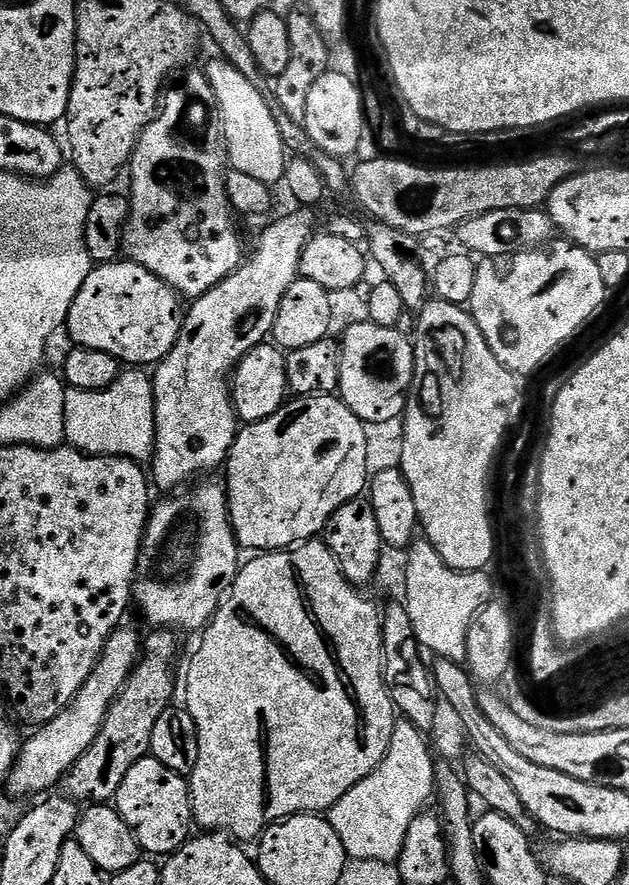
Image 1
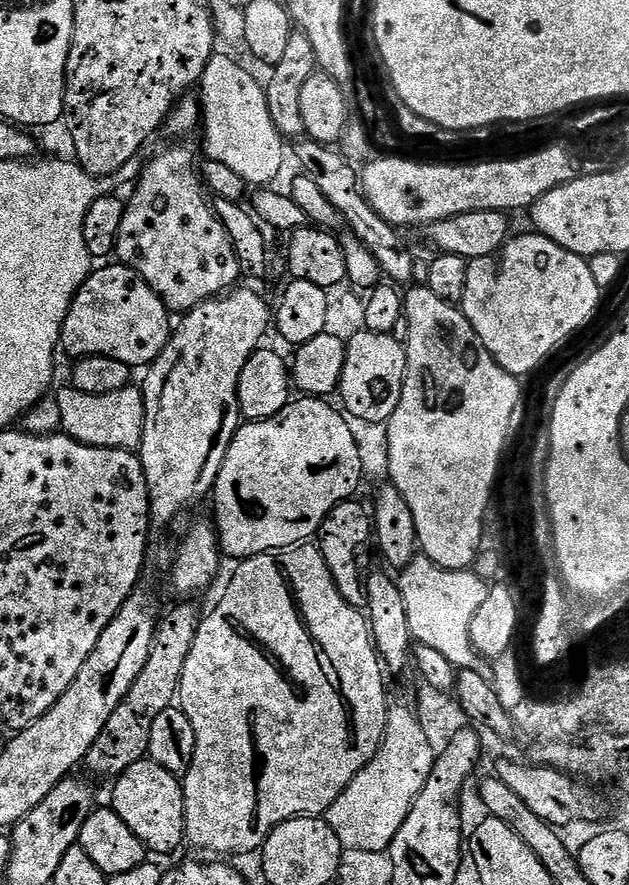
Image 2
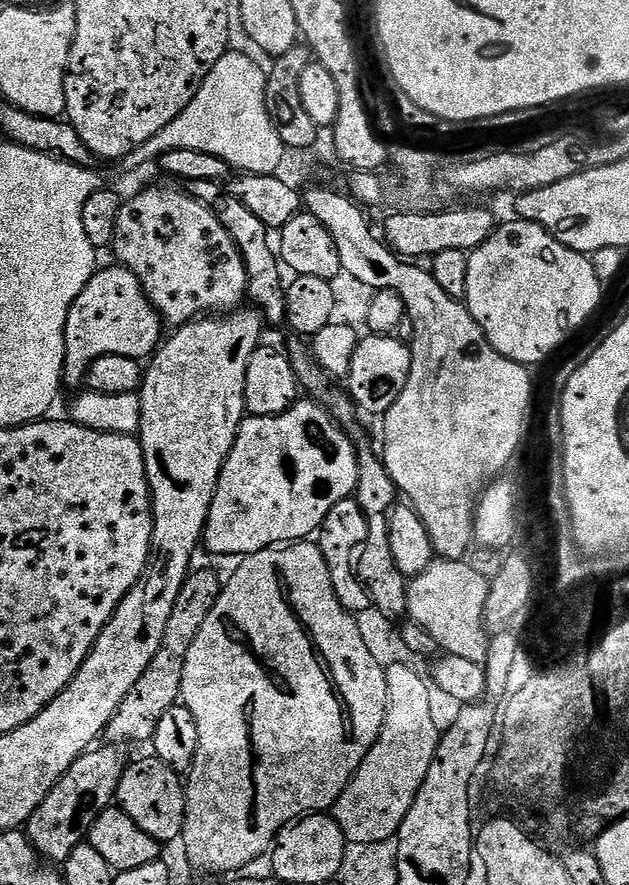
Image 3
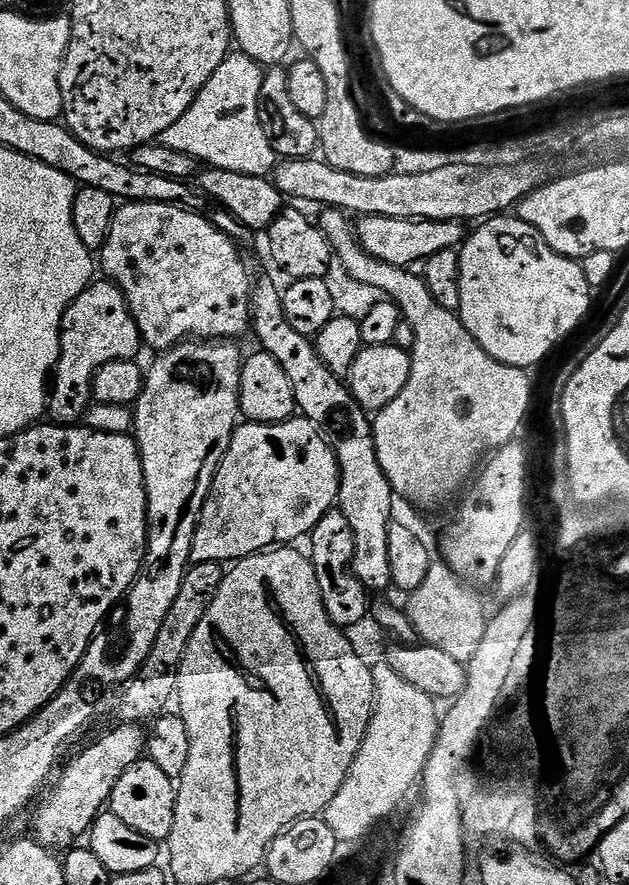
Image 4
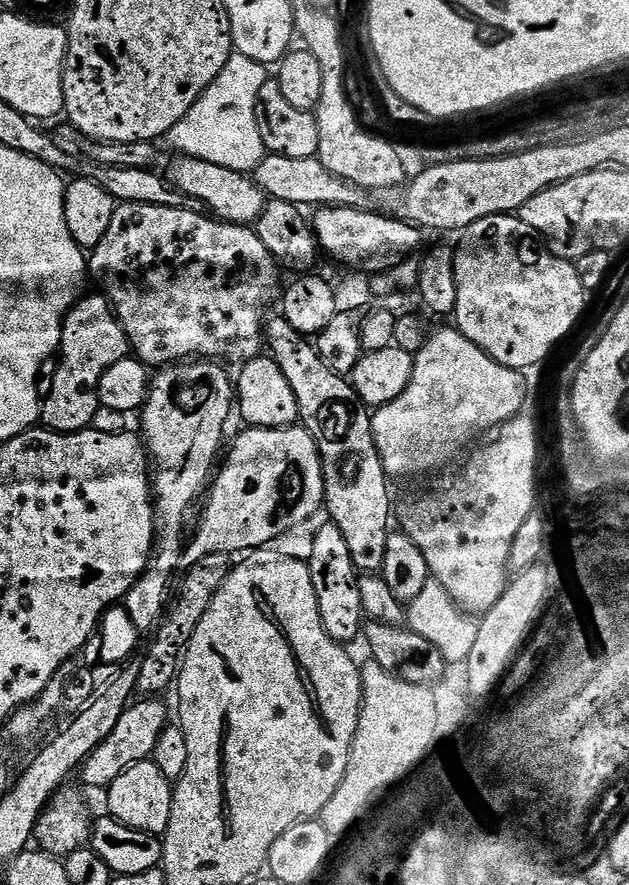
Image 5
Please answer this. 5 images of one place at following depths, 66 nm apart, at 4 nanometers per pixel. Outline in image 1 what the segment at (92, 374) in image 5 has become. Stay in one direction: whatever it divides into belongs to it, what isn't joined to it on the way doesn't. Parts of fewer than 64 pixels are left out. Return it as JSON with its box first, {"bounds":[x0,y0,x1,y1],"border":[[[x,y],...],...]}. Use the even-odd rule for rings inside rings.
{"bounds":[66,258,182,366],"border":[[[127,258],[117,259],[111,264],[93,267],[92,273],[82,282],[82,290],[74,298],[70,306],[66,333],[77,348],[102,350],[102,354],[110,354],[124,366],[155,366],[174,350],[174,342],[178,342],[182,323],[182,297],[162,278],[158,278],[146,266],[138,266]]]}

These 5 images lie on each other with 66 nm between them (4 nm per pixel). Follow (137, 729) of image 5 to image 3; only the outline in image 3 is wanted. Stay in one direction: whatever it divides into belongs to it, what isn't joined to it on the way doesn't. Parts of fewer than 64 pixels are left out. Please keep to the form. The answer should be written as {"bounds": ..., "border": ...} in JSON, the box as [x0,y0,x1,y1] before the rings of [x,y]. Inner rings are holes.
{"bounds":[26,747,126,862],"border":[[[93,747],[83,752],[34,810],[26,825],[28,843],[45,861],[62,862],[87,837],[89,828],[113,803],[116,788],[126,767],[119,747]],[[48,859],[48,860],[47,860]],[[56,860],[56,861],[52,861]]]}

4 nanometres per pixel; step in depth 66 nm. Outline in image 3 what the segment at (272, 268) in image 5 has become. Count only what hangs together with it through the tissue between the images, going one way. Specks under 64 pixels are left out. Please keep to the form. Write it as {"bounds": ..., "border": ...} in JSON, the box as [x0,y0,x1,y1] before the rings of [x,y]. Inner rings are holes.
{"bounds":[110,188,248,326],"border":[[[148,188],[145,192],[138,193],[133,200],[125,199],[120,206],[118,222],[114,230],[114,238],[110,245],[111,251],[116,251],[116,256],[120,259],[117,260],[119,267],[125,268],[130,274],[134,274],[134,278],[140,283],[140,289],[144,292],[145,298],[152,305],[156,315],[160,317],[165,325],[172,324],[171,326],[188,324],[191,320],[199,320],[207,317],[209,314],[235,312],[243,305],[240,303],[245,303],[248,291],[248,279],[246,278],[246,270],[242,266],[242,258],[238,254],[236,247],[232,244],[232,239],[229,238],[226,230],[221,226],[219,218],[205,204],[201,204],[199,200],[192,199],[191,196],[185,194],[183,191],[180,192],[175,192],[172,188]]]}

